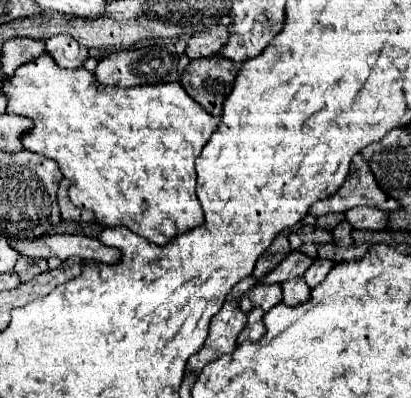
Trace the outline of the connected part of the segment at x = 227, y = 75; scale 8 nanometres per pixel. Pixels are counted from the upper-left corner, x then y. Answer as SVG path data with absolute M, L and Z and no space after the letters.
M206 56L190 60L186 66L180 84L184 90L212 116L222 114L222 102L230 94L238 66L224 56Z

